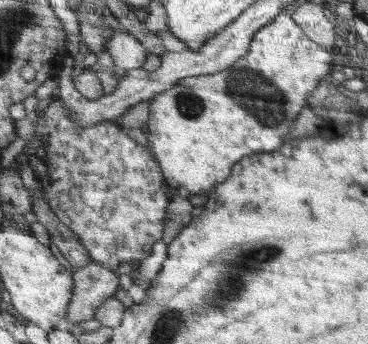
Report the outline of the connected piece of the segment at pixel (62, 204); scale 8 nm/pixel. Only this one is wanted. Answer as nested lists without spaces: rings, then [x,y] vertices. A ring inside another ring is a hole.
[[[56,96],[43,104],[40,122],[50,137],[44,164],[48,167],[51,182],[44,194],[56,217],[76,233],[91,260],[102,267],[115,271],[122,262],[136,265],[148,258],[152,246],[162,236],[168,206],[165,178],[162,178],[161,167],[156,164],[150,150],[131,140],[116,121],[80,128]]]

